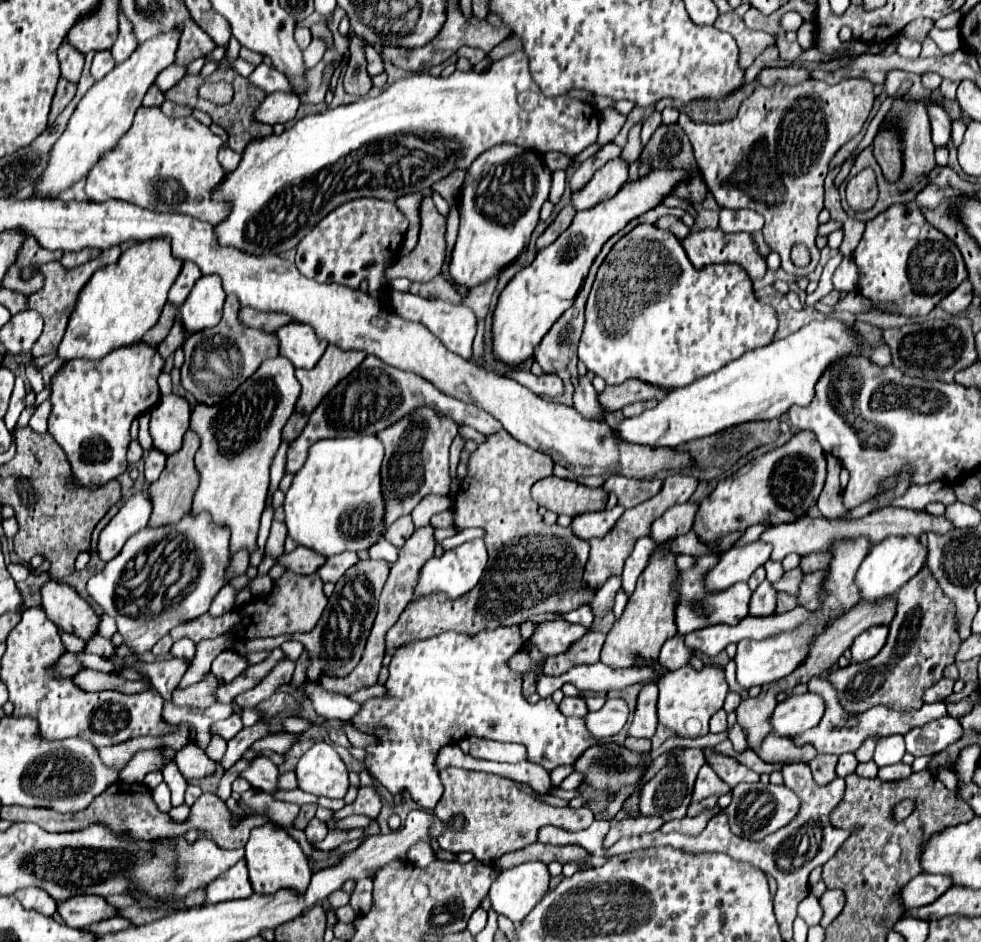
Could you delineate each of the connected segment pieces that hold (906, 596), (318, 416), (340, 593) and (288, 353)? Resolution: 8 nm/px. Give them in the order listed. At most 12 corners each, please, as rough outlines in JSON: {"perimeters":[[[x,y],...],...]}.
{"perimeters":[[[928,569],[898,591],[888,643],[828,681],[854,715],[922,707],[962,643]],[[368,355],[314,409],[286,471],[320,439],[376,435],[432,407],[482,435],[490,413]],[[358,561],[308,633],[238,639],[242,655],[286,639],[310,651],[310,681],[348,675],[370,635],[386,561]],[[306,323],[276,331],[280,355],[312,369],[326,349]]]}

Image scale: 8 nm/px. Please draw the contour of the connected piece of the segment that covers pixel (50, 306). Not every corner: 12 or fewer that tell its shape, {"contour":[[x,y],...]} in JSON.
{"contour":[[120,247],[62,269],[42,265],[44,285],[28,295],[28,309],[44,319],[34,357],[58,349],[78,291],[94,271],[116,263]]}

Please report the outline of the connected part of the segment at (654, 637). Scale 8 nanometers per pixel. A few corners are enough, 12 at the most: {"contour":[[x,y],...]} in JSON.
{"contour":[[658,543],[600,661],[656,659],[676,635],[676,553]]}

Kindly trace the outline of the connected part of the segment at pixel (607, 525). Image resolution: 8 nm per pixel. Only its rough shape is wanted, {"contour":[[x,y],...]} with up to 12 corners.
{"contour":[[624,509],[582,513],[570,529],[584,541],[604,537]]}

